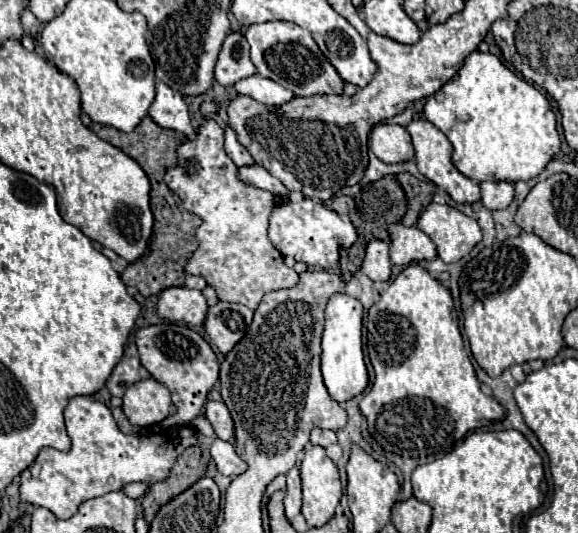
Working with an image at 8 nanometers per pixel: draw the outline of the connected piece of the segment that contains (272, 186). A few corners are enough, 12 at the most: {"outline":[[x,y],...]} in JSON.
{"outline":[[263,166],[239,168],[239,178],[271,194],[291,194]]}

